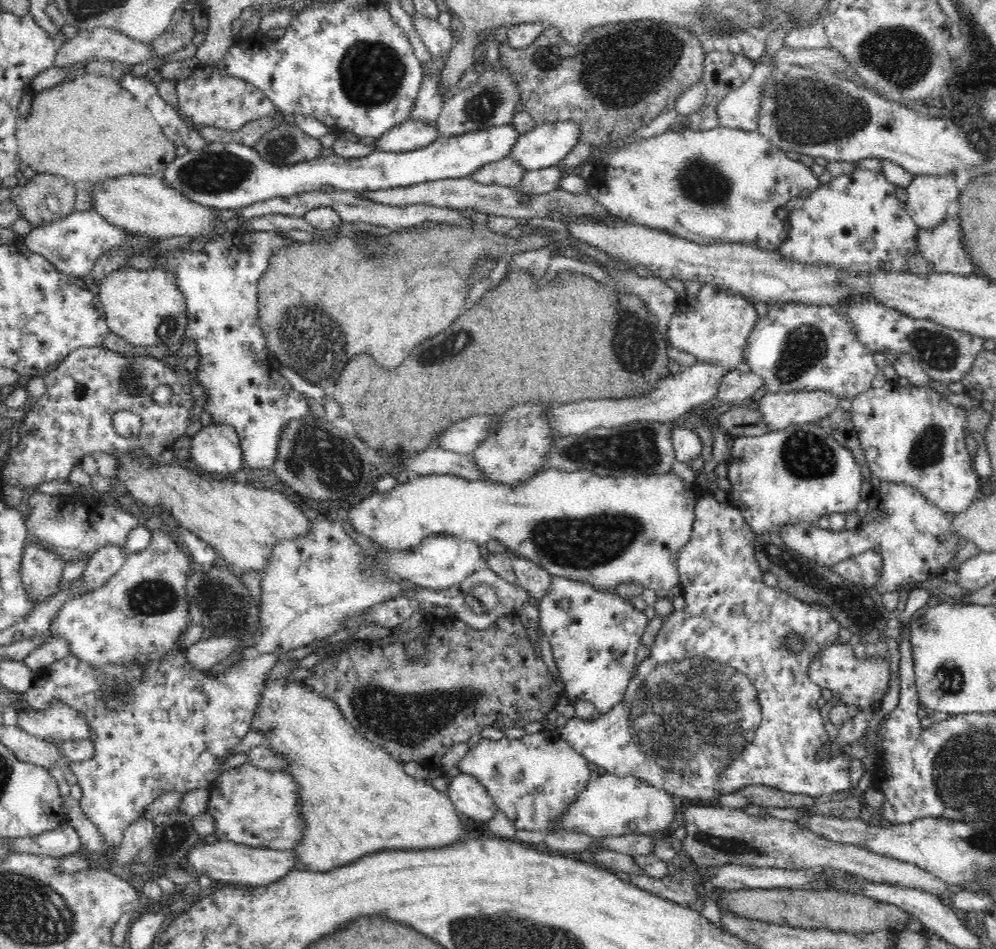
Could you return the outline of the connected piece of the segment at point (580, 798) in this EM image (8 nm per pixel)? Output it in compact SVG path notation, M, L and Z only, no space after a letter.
M606 772L588 781L587 787L577 794L573 803L561 814L553 830L575 830L596 838L628 833L650 835L668 826L674 827L674 814L674 796L663 788L650 786L649 781L638 776L618 776Z

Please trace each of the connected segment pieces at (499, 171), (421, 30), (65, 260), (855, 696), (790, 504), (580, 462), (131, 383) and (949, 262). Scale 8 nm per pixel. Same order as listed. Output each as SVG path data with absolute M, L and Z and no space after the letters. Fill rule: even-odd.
M506 157L478 168L469 178L484 185L515 187L524 180L526 172L526 168L514 162L513 158Z
M417 13L412 16L412 21L414 21L414 30L430 51L431 58L442 58L444 54L451 51L453 37L448 28L442 26L437 20Z
M92 208L82 212L75 210L60 220L42 226L31 226L31 232L26 237L18 237L16 242L24 245L26 250L42 255L58 272L82 282L87 280L98 258L120 247L130 236L131 234L122 228L108 223Z
M839 642L823 649L810 663L808 676L824 690L829 697L840 698L847 706L854 704L862 711L880 711L882 698L888 690L890 682L890 663L888 659L858 660L854 648L850 644Z
M815 423L790 425L785 429L734 439L727 460L728 504L736 507L757 536L778 532L784 524L816 524L822 516L854 512L862 500L860 466L849 448Z
M640 421L628 423L618 428L598 427L582 436L563 436L557 438L543 460L543 468L578 472L587 470L598 476L644 476L666 474L672 471L675 450L671 441L673 421L660 423Z
M80 347L72 352L69 352L66 355L66 358L63 358L62 362L58 364L52 371L47 371L45 375L42 376L44 380L44 384L46 385L46 392L40 397L40 400L36 400L34 404L32 404L29 408L28 413L24 416L22 420L18 420L18 436L19 442L16 446L13 447L9 451L9 459L5 463L5 467L2 468L1 479L3 480L3 484L12 484L12 486L18 486L20 489L24 488L32 488L36 487L42 482L54 482L54 480L69 480L70 472L74 470L74 466L80 465L81 459L84 456L93 456L93 454L98 454L98 452L106 452L106 454L112 454L112 456L120 458L120 456L124 456L126 452L133 452L133 454L137 454L137 456L152 456L156 457L164 450L168 450L169 448L173 448L174 442L178 440L179 436L182 436L186 432L186 428L190 426L190 408L194 406L195 397L192 395L192 382L190 382L189 371L186 371L185 365L182 363L180 365L179 371L174 371L175 366L166 365L162 363L160 359L156 359L154 357L150 357L146 355L138 356L138 357L126 357L121 353L116 351L110 351L103 347ZM160 384L166 384L166 386L170 386L172 388L172 396L170 400L165 403L163 406L156 403L154 399L152 399L152 394L154 394L154 390L156 390L157 386ZM119 410L132 410L132 412L140 415L140 419L142 419L142 430L138 432L136 436L130 436L130 438L124 438L124 436L120 436L114 428L112 415Z
M946 216L936 228L918 229L918 250L934 267L934 272L952 272L964 276L977 274L962 245L962 229L958 217Z

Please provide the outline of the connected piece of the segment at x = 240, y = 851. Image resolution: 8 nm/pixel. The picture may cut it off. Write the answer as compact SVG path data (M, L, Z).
M217 840L213 843L196 844L187 854L184 865L188 865L199 875L206 875L212 880L226 882L233 886L266 886L282 876L286 876L296 868L297 856L294 850L274 850L268 848L254 848L245 844L236 844L229 840Z

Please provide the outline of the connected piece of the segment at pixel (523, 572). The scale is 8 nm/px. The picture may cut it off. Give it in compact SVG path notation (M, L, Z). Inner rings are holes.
M513 557L512 564L518 586L530 595L531 601L539 601L549 594L553 577L545 568L522 557Z

